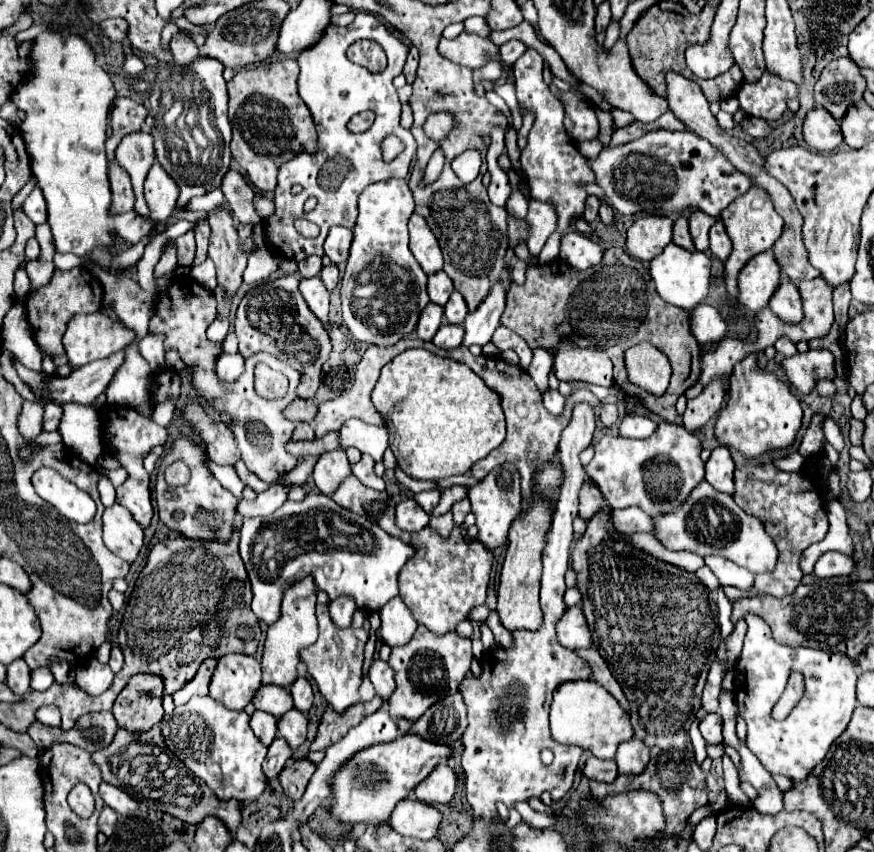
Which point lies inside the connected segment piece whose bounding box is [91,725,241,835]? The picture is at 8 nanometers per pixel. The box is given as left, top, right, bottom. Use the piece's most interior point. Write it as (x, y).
(139, 763)

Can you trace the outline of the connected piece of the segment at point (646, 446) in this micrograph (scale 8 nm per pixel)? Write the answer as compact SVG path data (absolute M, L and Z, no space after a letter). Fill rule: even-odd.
M661 421L655 433L647 439L603 437L595 445L595 457L587 465L587 475L595 479L613 509L639 507L651 517L657 517L679 509L693 487L705 479L701 449L701 439L695 433Z

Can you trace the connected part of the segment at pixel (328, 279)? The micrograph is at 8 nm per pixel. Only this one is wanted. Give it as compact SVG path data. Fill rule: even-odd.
M331 265L331 267L323 267L323 271L321 271L321 279L323 279L325 287L327 287L329 291L333 291L333 289L337 287L337 283L339 283L339 269L337 269L335 265Z

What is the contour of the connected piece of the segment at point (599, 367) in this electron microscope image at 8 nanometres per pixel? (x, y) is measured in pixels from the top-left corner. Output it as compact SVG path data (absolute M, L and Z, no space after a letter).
M563 343L555 363L553 363L555 377L559 381L583 381L591 385L613 385L613 363L605 355L605 351L591 351L579 349L573 343Z

